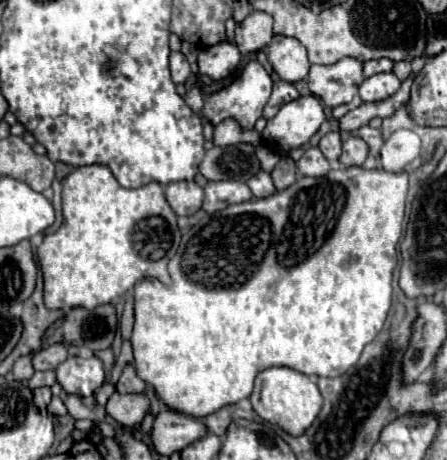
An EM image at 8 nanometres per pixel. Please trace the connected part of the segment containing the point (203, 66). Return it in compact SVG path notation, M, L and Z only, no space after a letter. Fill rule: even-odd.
M229 42L209 46L199 52L199 72L211 80L223 80L237 68L241 58L243 54L237 50L237 46Z

